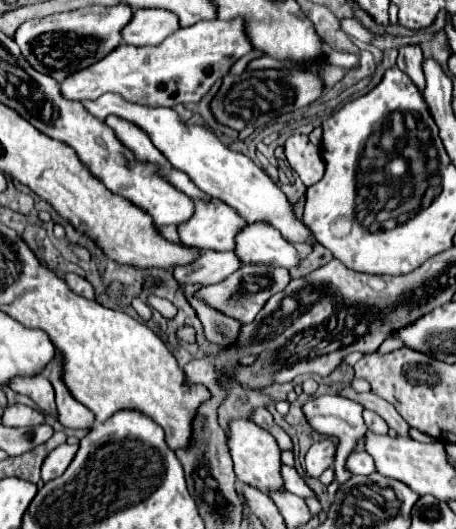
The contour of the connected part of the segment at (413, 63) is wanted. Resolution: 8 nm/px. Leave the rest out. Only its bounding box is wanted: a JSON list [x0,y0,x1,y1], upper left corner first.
[397,44,425,90]

